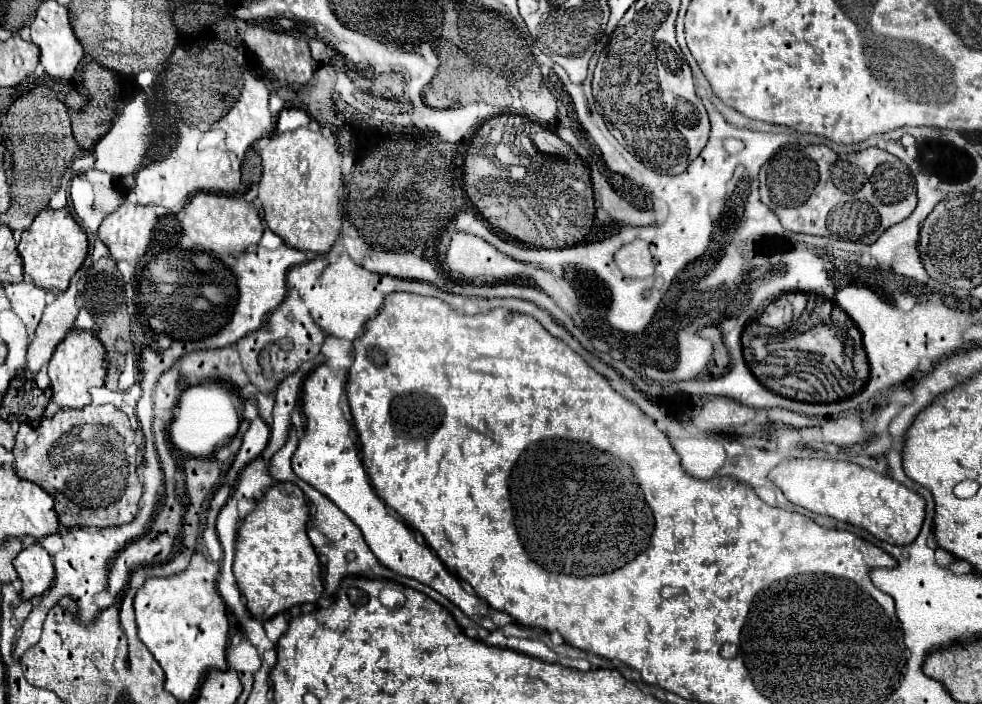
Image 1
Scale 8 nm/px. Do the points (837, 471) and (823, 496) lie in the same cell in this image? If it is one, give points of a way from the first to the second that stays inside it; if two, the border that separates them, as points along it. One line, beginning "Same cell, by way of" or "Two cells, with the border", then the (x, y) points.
Same cell, by way of (840, 489)

